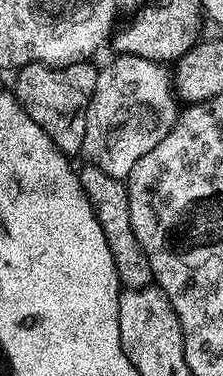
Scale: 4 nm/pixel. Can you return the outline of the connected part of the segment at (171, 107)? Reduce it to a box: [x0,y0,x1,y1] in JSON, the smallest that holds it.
[81,54,179,181]

